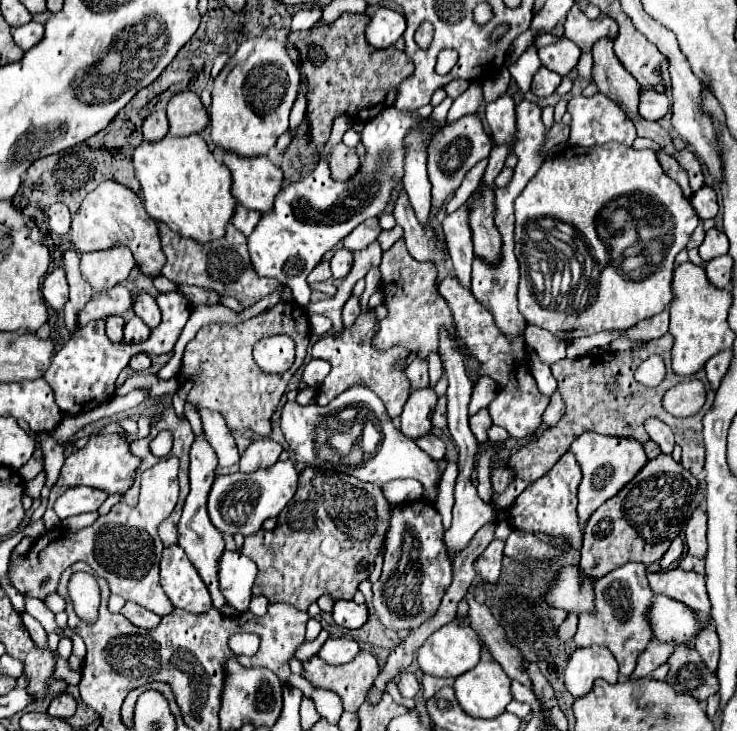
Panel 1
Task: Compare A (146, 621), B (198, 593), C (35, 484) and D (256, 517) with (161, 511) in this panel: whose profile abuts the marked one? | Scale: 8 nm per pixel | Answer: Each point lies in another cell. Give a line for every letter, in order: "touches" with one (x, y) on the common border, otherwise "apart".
A: touches (145, 607)
B: touches (161, 584)
C: apart
D: apart

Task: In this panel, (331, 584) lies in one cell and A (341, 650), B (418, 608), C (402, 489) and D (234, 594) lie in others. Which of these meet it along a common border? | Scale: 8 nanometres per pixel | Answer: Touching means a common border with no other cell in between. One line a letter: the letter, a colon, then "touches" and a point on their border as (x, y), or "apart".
A: apart
B: touches (389, 523)
C: touches (384, 497)
D: touches (256, 568)

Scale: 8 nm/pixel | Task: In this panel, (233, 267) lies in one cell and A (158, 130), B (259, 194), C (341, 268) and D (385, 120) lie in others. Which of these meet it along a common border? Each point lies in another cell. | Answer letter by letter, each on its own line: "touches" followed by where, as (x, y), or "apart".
A: touches (190, 237)
B: apart
C: apart
D: touches (254, 267)

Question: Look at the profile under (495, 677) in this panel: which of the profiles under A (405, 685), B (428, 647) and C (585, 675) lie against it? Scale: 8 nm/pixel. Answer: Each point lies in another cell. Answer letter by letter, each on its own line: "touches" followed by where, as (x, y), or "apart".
A: apart
B: touches (468, 670)
C: apart

